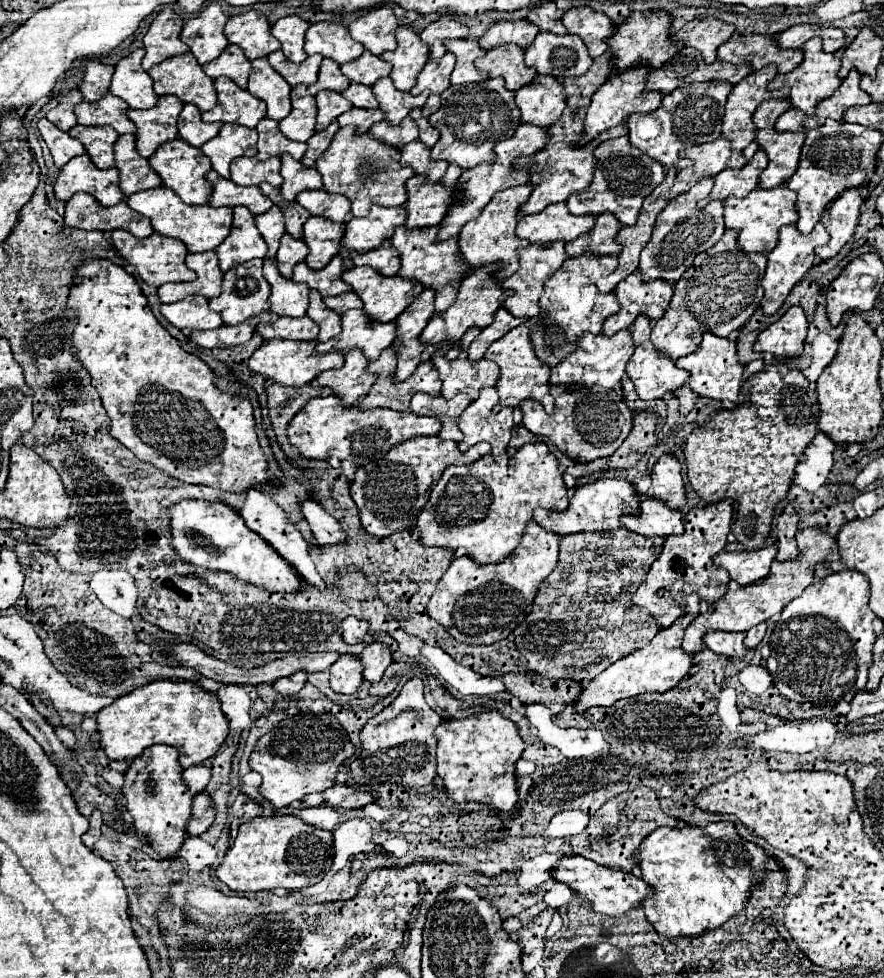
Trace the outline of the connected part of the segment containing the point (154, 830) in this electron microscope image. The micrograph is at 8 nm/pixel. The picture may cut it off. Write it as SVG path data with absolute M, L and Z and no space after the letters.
M155 744L149 750L143 750L135 760L131 760L125 772L125 784L121 788L127 798L127 812L133 818L133 830L149 838L149 848L155 858L171 860L181 848L187 832L185 824L191 818L191 792L181 778L179 754L173 746Z

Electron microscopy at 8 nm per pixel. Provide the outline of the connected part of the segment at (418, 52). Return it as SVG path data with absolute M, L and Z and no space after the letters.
M399 26L397 28L397 50L395 52L383 52L379 58L393 64L391 78L395 82L397 90L411 90L415 86L419 70L427 62L427 50L429 46L421 42L419 34L413 28Z

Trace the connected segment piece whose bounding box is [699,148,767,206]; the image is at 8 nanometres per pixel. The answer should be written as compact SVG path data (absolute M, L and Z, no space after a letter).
M759 148L755 156L739 170L723 170L715 176L715 186L707 198L699 202L699 206L705 206L711 200L727 200L727 196L745 198L759 182L759 174L767 168L767 154Z

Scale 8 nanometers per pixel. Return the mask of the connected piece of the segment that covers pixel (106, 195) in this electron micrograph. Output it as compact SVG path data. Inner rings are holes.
M87 154L69 160L55 182L55 198L69 200L77 192L93 194L103 206L115 206L125 196L119 188L119 170L99 170Z

